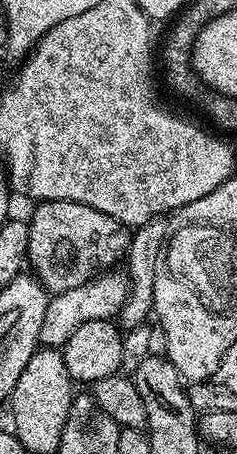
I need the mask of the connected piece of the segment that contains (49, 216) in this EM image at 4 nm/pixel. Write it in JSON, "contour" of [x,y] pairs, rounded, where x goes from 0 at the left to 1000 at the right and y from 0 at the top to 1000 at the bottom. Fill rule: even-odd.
{"contour":[[[181,438],[148,456],[160,458],[118,474],[127,502],[110,568],[122,595],[198,643],[249,650],[287,637],[321,637],[321,628],[354,628],[371,617],[426,606],[435,597],[494,590],[527,573],[553,511],[519,500],[506,487],[489,487],[489,478],[456,478],[456,469],[422,469],[350,447],[249,438]]]}

